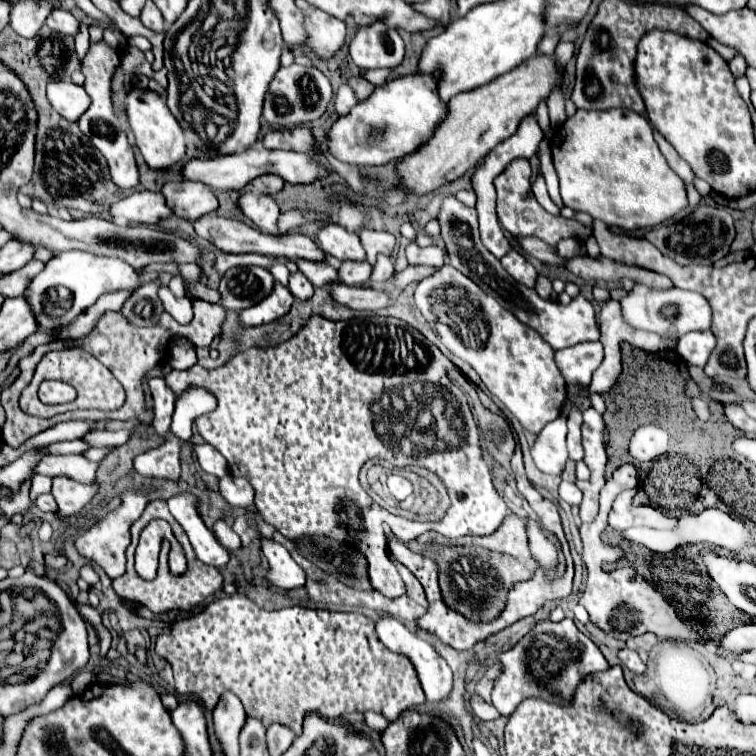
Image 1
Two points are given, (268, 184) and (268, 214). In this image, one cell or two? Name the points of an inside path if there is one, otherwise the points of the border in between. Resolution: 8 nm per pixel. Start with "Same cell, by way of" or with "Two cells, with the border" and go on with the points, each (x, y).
Two cells, with the border (251, 189), (254, 189), (258, 194), (270, 195), (273, 197)

